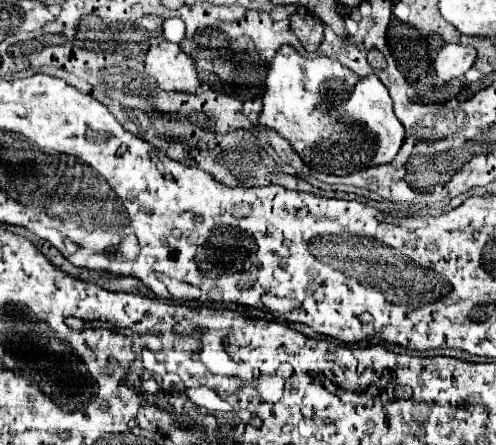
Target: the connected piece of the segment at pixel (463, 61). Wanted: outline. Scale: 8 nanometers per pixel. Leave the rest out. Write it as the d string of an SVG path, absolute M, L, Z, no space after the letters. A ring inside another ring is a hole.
M447 44L439 50L435 58L435 70L439 74L445 74L445 78L459 78L463 76L475 62L477 54L475 50L459 44Z

